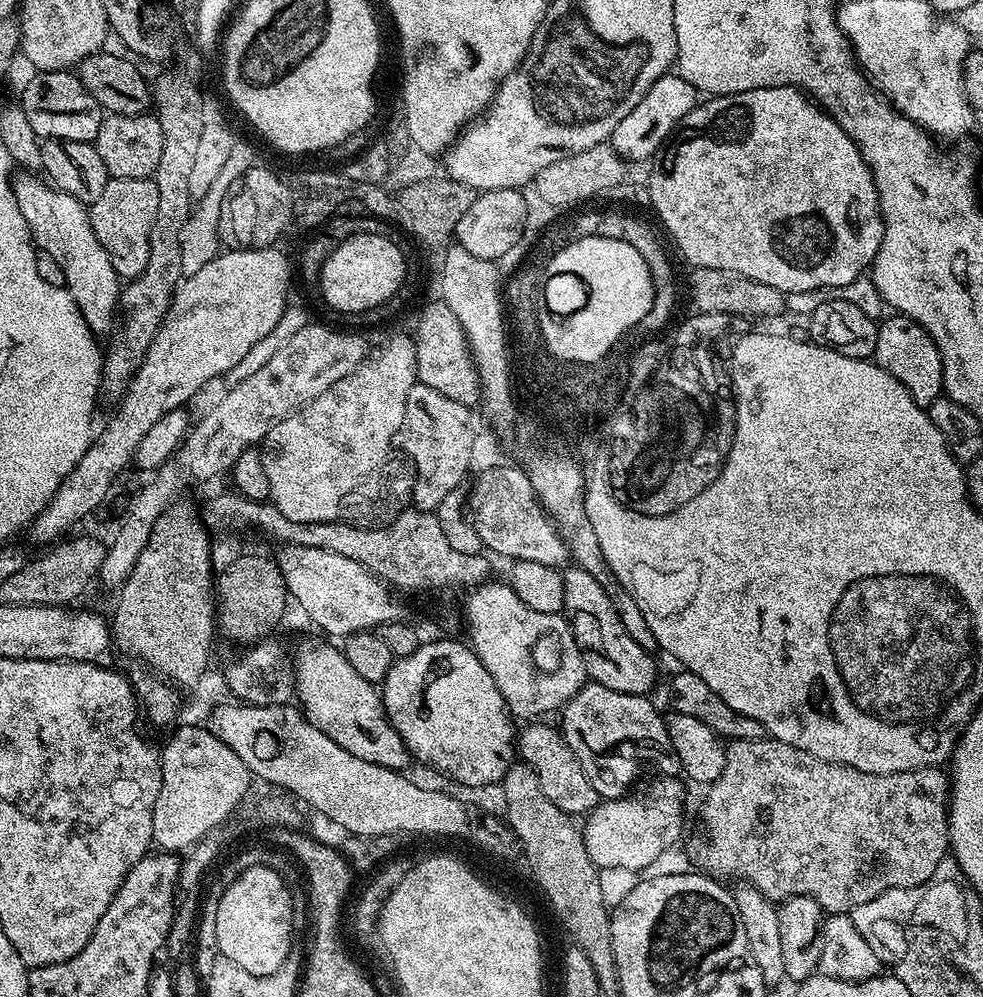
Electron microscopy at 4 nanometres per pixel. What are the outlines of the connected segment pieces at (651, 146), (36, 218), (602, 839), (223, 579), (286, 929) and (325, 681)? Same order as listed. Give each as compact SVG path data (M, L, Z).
M665 74L654 82L654 86L650 86L650 90L646 90L642 102L638 102L638 106L634 106L634 110L630 110L630 114L626 114L626 118L622 118L618 126L614 126L610 141L612 148L625 162L651 161L664 147L665 140L672 135L678 122L682 122L682 118L686 118L686 114L690 114L690 110L694 110L697 103L697 90L690 86L690 82L686 82L686 78L678 74Z
M28 170L19 174L20 177L12 180L12 196L18 202L18 210L22 210L22 218L26 218L32 243L62 266L64 287L74 298L92 333L100 338L107 337L118 320L122 277L114 270L112 255L104 249L102 242L98 242L98 234L94 234L94 226L88 217L89 209L78 202L78 198L70 198L70 194L58 190L47 179Z
M660 774L657 780L652 780L641 788L633 787L612 800L601 799L596 807L587 813L585 820L588 821L582 824L582 833L590 860L598 869L621 868L624 872L640 872L643 868L650 867L683 834L685 781L676 779L680 778L672 774Z
M239 554L232 563L231 567L223 570L221 577L215 583L215 595L218 597L218 620L224 628L236 640L241 640L241 645L251 646L257 642L263 641L269 635L268 628L272 628L284 616L288 604L290 608L290 597L288 587L280 567L276 565L275 559L269 556L246 556Z
M264 865L250 866L244 873L238 874L234 882L231 882L229 888L222 894L222 900L218 905L217 934L214 944L220 947L218 949L219 955L224 956L227 960L234 962L238 966L242 966L242 970L247 970L248 973L255 976L269 976L270 974L274 974L274 970L278 970L278 966L282 966L282 962L286 962L286 956L290 953L291 944L294 941L292 914L292 892L286 880L276 873L274 869L267 868Z
M304 640L297 646L296 652L294 648L294 696L305 718L314 726L318 726L318 730L322 730L326 738L334 738L334 742L338 742L342 750L350 750L354 758L362 758L362 762L374 762L378 766L386 766L395 772L404 772L408 760L410 761L410 753L384 714L384 697L381 689L362 678L344 657L343 651L337 645L336 648L332 645L335 643L320 640Z

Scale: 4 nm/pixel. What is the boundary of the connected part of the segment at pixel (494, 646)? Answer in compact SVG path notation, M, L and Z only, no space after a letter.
M506 582L492 584L481 583L473 587L464 604L463 619L466 621L466 636L470 641L470 647L477 658L490 670L490 678L494 678L494 686L502 694L504 701L508 703L508 711L513 717L528 722L533 718L544 718L547 712L555 713L563 709L569 698L583 688L586 683L584 671L584 653L581 652L578 642L572 633L571 623L560 614L538 614L538 610L530 610L514 594L512 587Z

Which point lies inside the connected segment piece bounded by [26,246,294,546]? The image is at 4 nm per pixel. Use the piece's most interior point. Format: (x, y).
(217, 316)

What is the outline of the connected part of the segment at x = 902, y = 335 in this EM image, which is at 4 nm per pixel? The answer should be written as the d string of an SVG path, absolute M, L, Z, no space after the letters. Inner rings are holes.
M892 314L889 320L881 319L879 326L874 363L886 370L886 374L894 374L894 378L898 378L898 382L902 382L906 390L910 390L910 398L914 398L920 408L927 410L944 390L942 358L938 346L932 341L930 334L909 316Z

